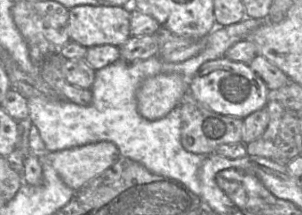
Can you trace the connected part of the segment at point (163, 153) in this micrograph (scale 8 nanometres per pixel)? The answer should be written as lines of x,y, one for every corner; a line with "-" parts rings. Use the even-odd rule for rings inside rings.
246,16
238,23
213,29
205,36
203,50
181,63
167,63
159,56
135,61
120,58
113,64
95,71
95,79
91,87
92,102
88,106
80,106
65,99
46,97
27,99
29,118
32,121
29,131
31,152
38,158
48,152
109,141
117,146
120,156
139,162
153,174
178,180
200,196
199,169
208,155
194,154
183,148
179,106
159,120
147,120
138,113
137,90
145,79
159,74
178,73
186,81
190,81
202,64
224,57
232,45
247,39
263,21
265,20

